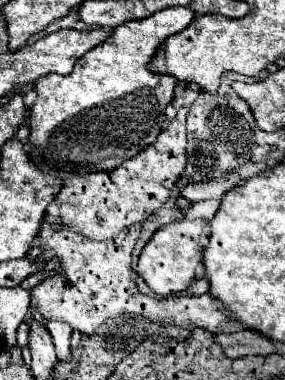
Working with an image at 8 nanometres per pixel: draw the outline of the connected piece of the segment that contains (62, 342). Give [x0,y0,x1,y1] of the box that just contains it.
[44,319,72,361]

